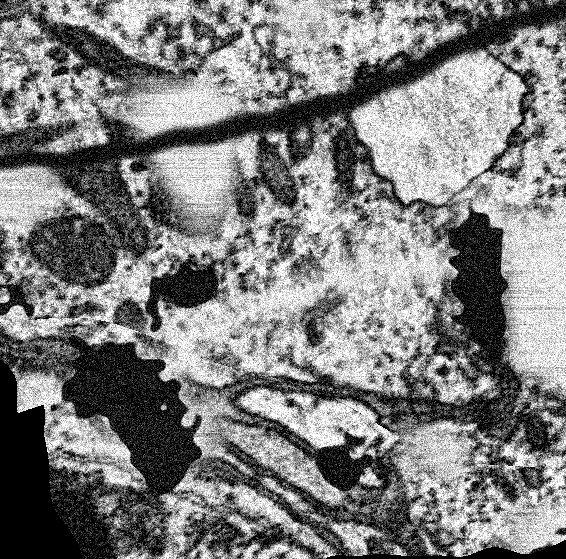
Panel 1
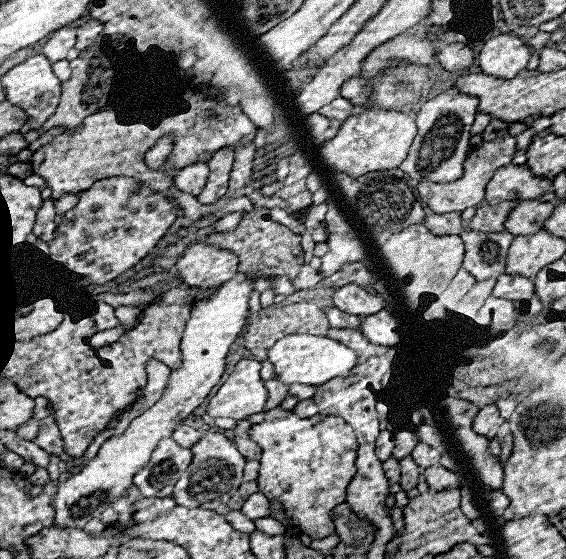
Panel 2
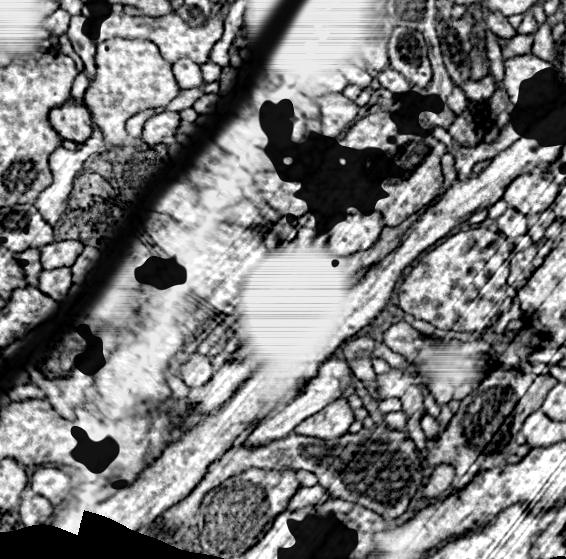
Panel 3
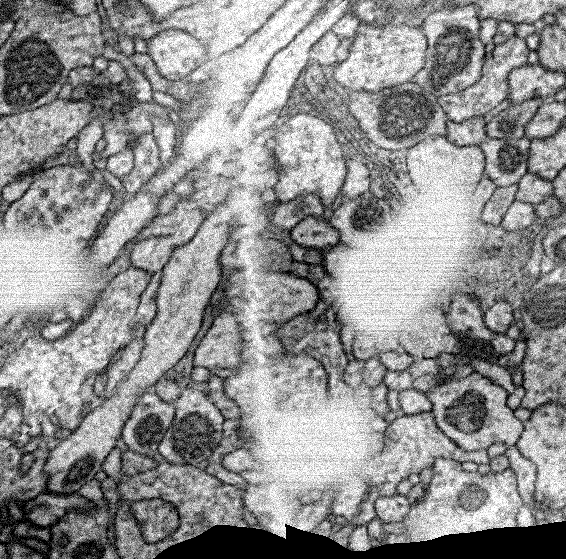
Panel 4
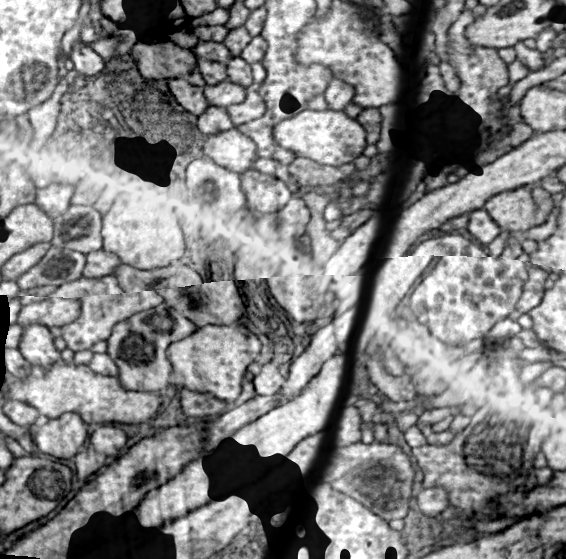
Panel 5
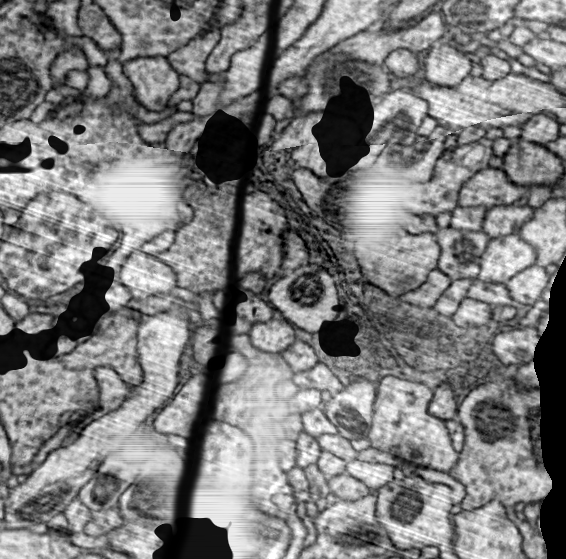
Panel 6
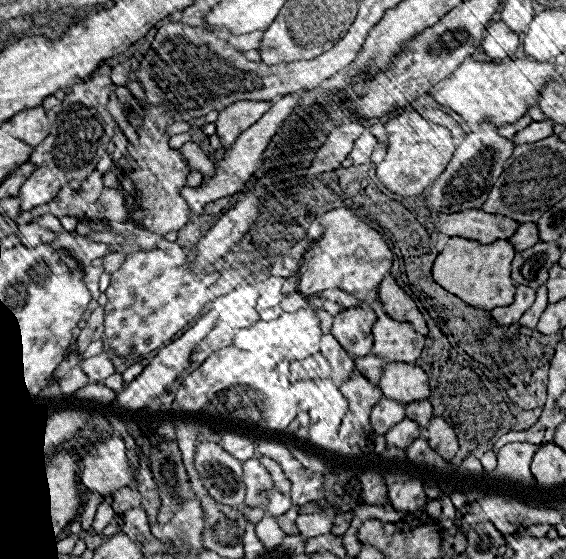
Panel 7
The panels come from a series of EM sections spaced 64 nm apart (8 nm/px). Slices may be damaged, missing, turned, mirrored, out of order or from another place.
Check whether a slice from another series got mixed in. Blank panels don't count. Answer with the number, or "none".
1

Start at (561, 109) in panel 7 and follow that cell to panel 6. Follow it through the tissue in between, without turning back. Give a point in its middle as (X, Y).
(528, 166)

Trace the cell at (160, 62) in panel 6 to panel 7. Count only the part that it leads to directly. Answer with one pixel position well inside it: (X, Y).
(232, 121)

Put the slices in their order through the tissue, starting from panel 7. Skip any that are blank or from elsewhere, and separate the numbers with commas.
7, 3, 5, 4, 2, 6

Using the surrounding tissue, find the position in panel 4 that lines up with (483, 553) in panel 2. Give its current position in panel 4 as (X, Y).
(466, 470)

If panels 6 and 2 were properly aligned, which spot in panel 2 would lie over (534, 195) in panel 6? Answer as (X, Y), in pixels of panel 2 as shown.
(558, 191)

